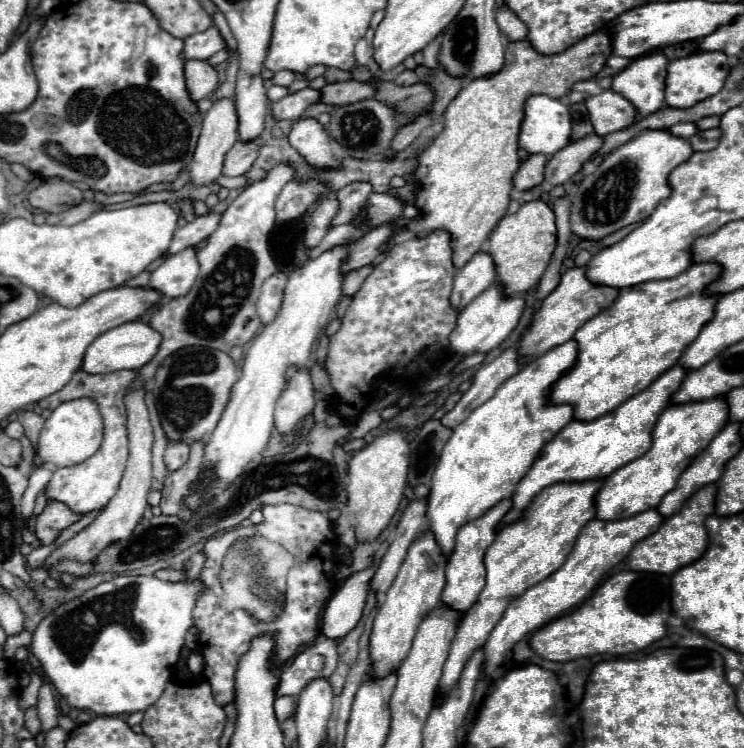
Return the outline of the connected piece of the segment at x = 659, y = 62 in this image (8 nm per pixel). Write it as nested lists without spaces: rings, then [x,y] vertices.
[[[648,54],[632,60],[622,72],[614,76],[612,90],[624,96],[636,108],[636,120],[656,112],[664,102],[664,80],[666,80],[664,54]]]

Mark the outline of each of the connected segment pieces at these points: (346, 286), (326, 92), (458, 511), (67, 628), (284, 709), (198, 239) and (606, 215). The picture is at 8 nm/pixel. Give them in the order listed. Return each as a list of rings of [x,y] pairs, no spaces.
[[[364,266],[364,268],[358,268],[358,270],[350,272],[350,274],[346,274],[344,284],[342,284],[342,292],[346,296],[354,296],[360,290],[360,286],[364,284],[364,280],[366,280],[366,276],[370,272],[372,272],[372,266]]]
[[[336,82],[336,84],[326,84],[320,90],[320,102],[330,104],[330,106],[344,106],[344,104],[354,104],[358,100],[370,98],[374,94],[370,84],[364,82]]]
[[[568,340],[538,360],[522,366],[520,372],[506,380],[488,402],[476,408],[468,420],[452,432],[436,464],[426,500],[428,530],[434,534],[446,558],[452,552],[458,528],[480,518],[504,498],[510,498],[542,446],[572,420],[572,408],[568,404],[552,406],[546,398],[550,386],[574,366],[576,356],[578,346],[574,340]]]
[[[116,576],[78,598],[52,610],[32,634],[32,654],[38,658],[44,674],[58,694],[78,710],[90,710],[98,716],[120,716],[144,712],[164,692],[170,670],[184,646],[184,636],[194,624],[192,610],[196,598],[204,592],[200,580],[164,582],[156,576]]]
[[[280,696],[274,700],[274,708],[276,708],[276,718],[282,724],[286,718],[290,718],[294,714],[296,700],[292,696]]]
[[[208,212],[204,216],[194,218],[192,222],[188,222],[186,226],[182,226],[182,228],[178,228],[174,232],[170,248],[166,252],[176,254],[176,252],[180,252],[184,248],[200,246],[206,240],[206,236],[210,236],[216,230],[218,222],[220,222],[220,214],[214,214],[214,212]]]
[[[644,130],[640,136],[622,144],[620,148],[616,148],[614,152],[608,154],[608,158],[598,166],[598,170],[594,174],[586,176],[578,184],[578,196],[572,198],[572,208],[570,208],[572,232],[578,238],[600,240],[624,226],[646,220],[652,214],[652,208],[656,208],[656,204],[664,196],[668,196],[668,180],[666,180],[668,172],[672,172],[672,168],[676,168],[676,164],[682,164],[684,160],[688,160],[688,156],[692,152],[694,150],[686,138],[676,138],[668,130]]]

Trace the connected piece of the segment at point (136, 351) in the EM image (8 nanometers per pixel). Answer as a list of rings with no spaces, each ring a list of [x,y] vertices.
[[[136,320],[136,322],[126,322],[122,326],[116,326],[104,334],[100,334],[86,350],[86,356],[82,358],[82,370],[88,374],[106,374],[114,370],[138,370],[144,364],[148,364],[154,354],[158,352],[158,346],[162,342],[162,336],[150,328],[146,322]]]

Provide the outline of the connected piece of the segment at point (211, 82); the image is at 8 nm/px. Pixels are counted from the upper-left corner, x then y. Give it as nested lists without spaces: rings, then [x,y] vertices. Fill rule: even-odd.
[[[188,60],[184,64],[184,80],[188,84],[188,94],[196,102],[210,96],[218,86],[216,70],[204,60]]]

